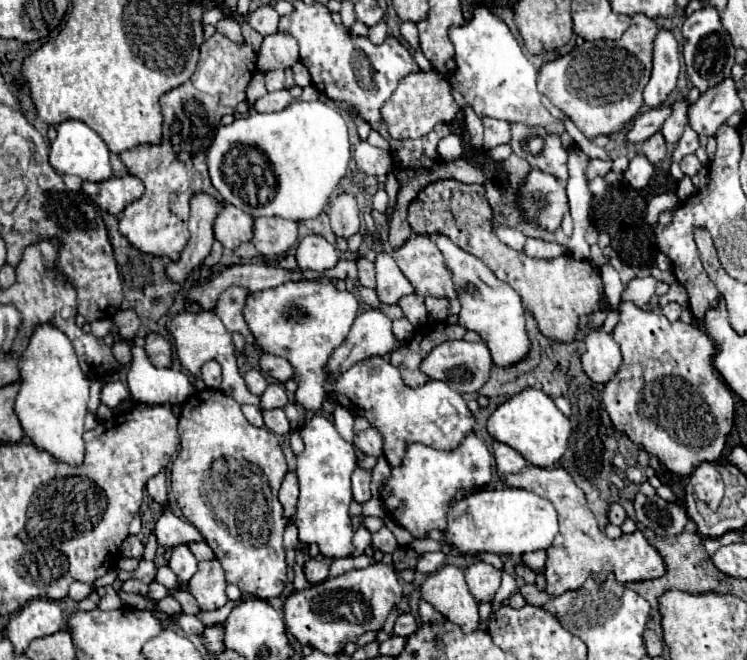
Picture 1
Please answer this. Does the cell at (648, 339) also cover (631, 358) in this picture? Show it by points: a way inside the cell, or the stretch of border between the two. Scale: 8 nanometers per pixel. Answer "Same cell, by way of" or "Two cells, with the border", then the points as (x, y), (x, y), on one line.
Same cell, by way of (645, 354)

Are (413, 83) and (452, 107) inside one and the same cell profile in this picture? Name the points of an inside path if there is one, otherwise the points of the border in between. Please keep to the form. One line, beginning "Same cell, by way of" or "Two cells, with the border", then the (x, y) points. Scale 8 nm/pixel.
Same cell, by way of (436, 89)

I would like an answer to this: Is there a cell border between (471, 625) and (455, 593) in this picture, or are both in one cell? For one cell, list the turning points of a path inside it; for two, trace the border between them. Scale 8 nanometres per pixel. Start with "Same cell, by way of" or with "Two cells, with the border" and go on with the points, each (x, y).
Same cell, by way of (462, 614)

